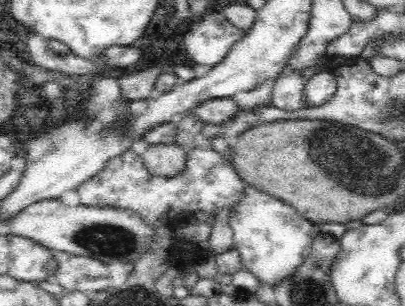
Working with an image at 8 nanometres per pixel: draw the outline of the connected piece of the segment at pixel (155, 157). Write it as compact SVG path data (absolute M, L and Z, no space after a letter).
M175 144L149 146L141 155L145 168L154 176L173 178L185 172L187 155Z

